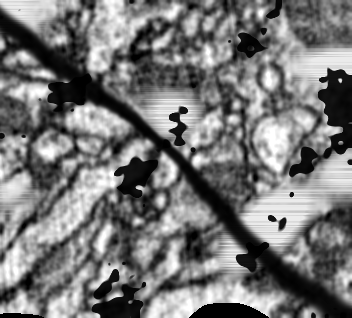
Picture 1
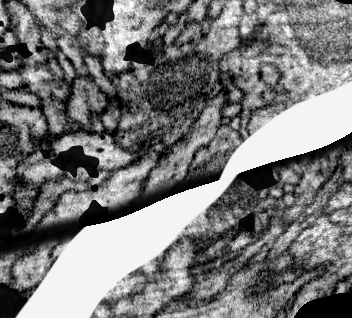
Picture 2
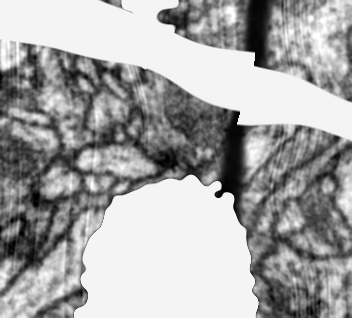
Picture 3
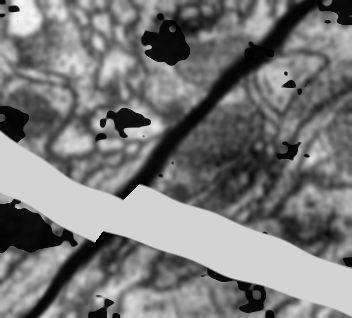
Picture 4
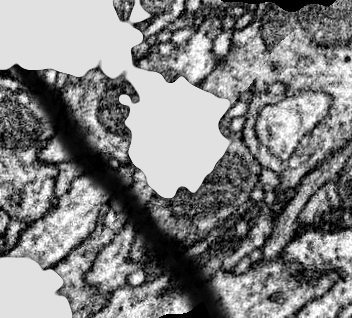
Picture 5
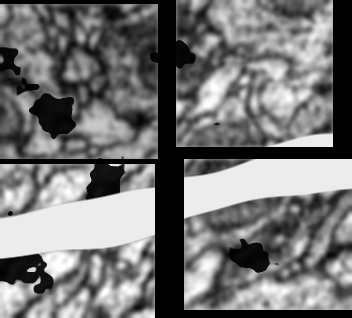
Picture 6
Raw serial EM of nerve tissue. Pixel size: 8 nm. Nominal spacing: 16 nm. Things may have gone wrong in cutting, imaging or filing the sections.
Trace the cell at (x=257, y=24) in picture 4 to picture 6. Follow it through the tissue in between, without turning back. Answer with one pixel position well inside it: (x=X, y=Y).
(x=149, y=75)

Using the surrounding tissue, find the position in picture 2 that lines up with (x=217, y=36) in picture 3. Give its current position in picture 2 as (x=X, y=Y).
(x=188, y=56)

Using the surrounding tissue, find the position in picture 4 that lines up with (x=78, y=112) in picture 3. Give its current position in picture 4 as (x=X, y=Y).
(x=91, y=72)

